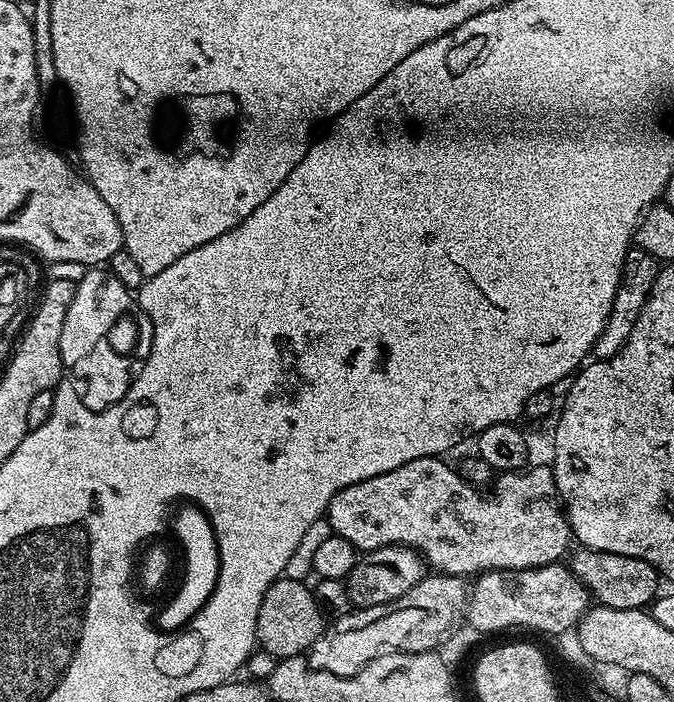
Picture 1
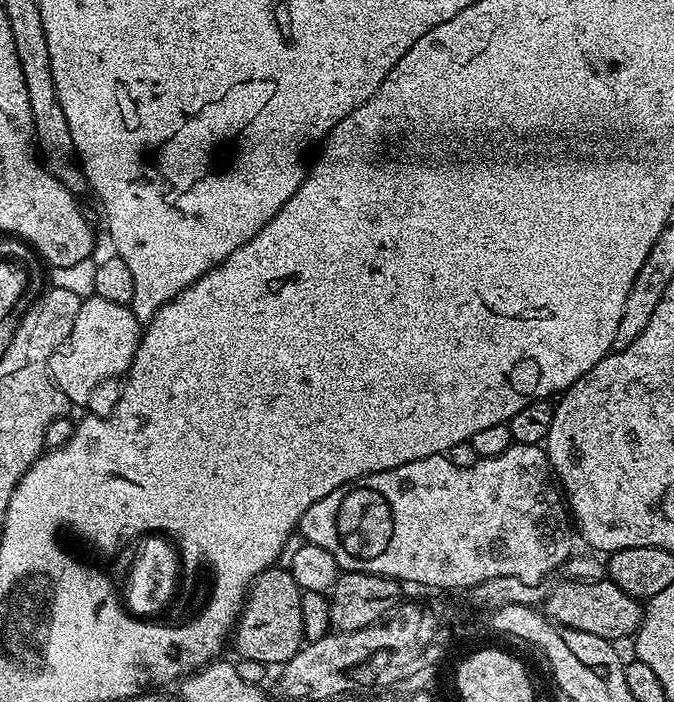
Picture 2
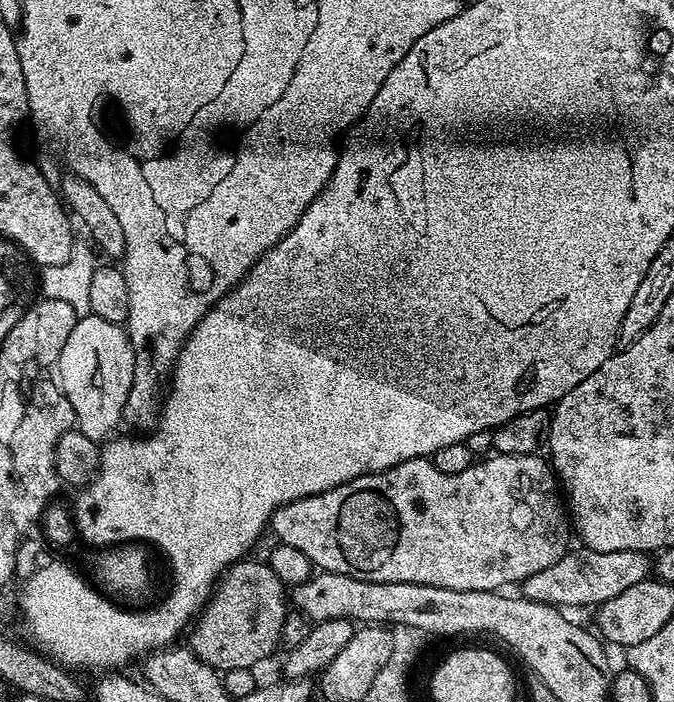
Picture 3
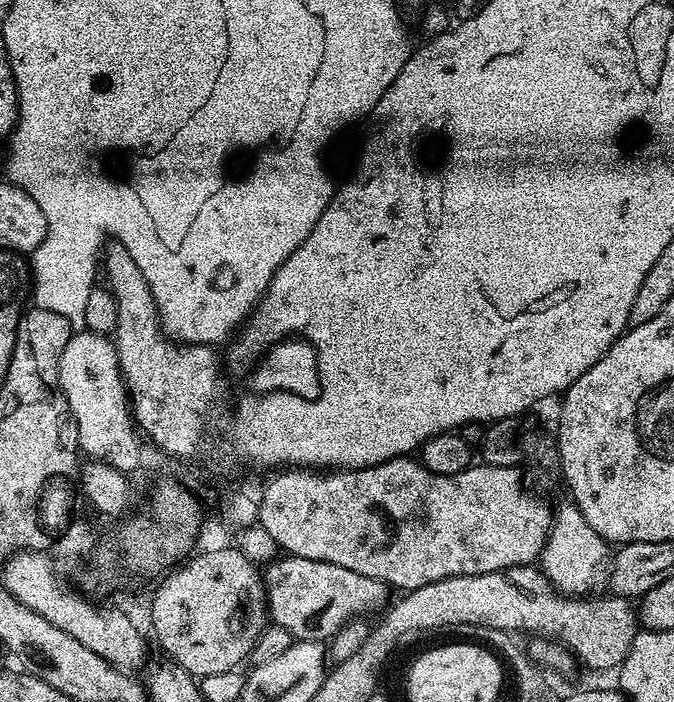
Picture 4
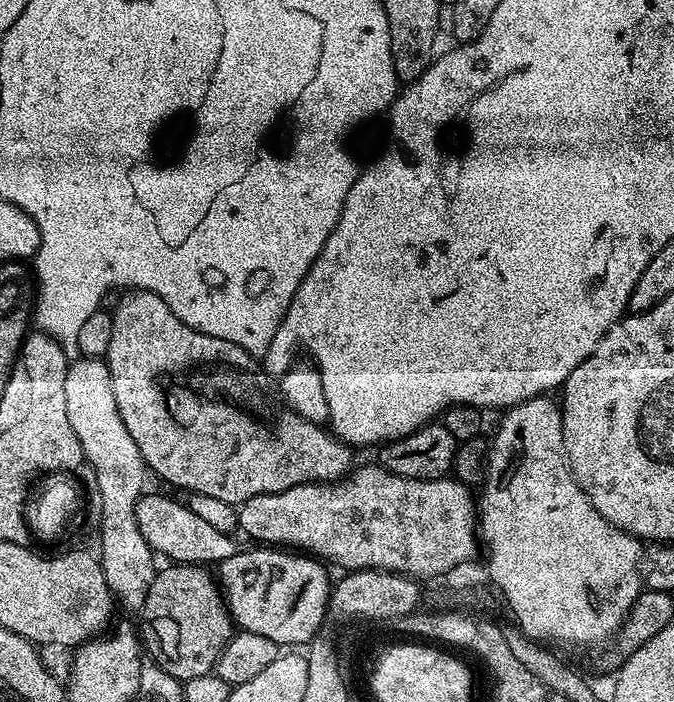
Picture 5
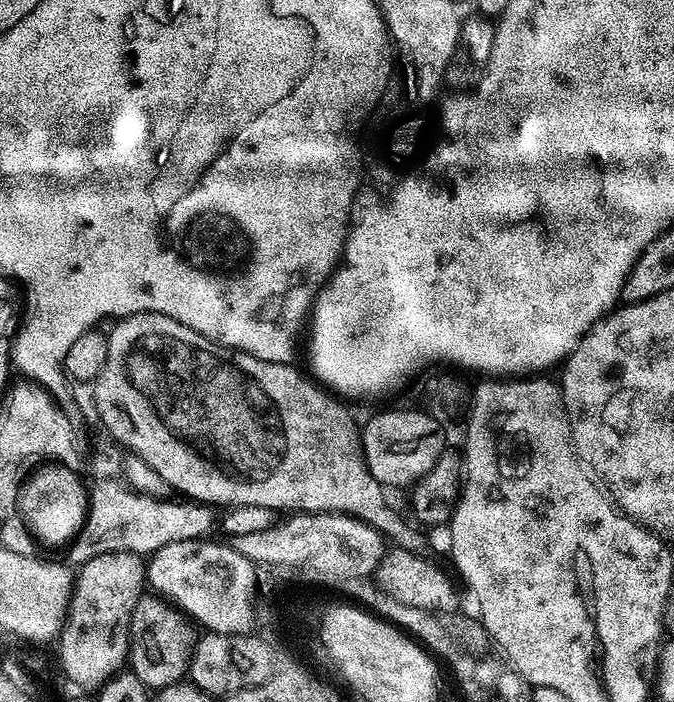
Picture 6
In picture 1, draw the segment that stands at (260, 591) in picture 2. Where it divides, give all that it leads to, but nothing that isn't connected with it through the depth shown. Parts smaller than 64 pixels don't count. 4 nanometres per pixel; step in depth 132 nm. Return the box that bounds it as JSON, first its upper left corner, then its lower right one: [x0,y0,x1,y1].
[256,578,326,656]

